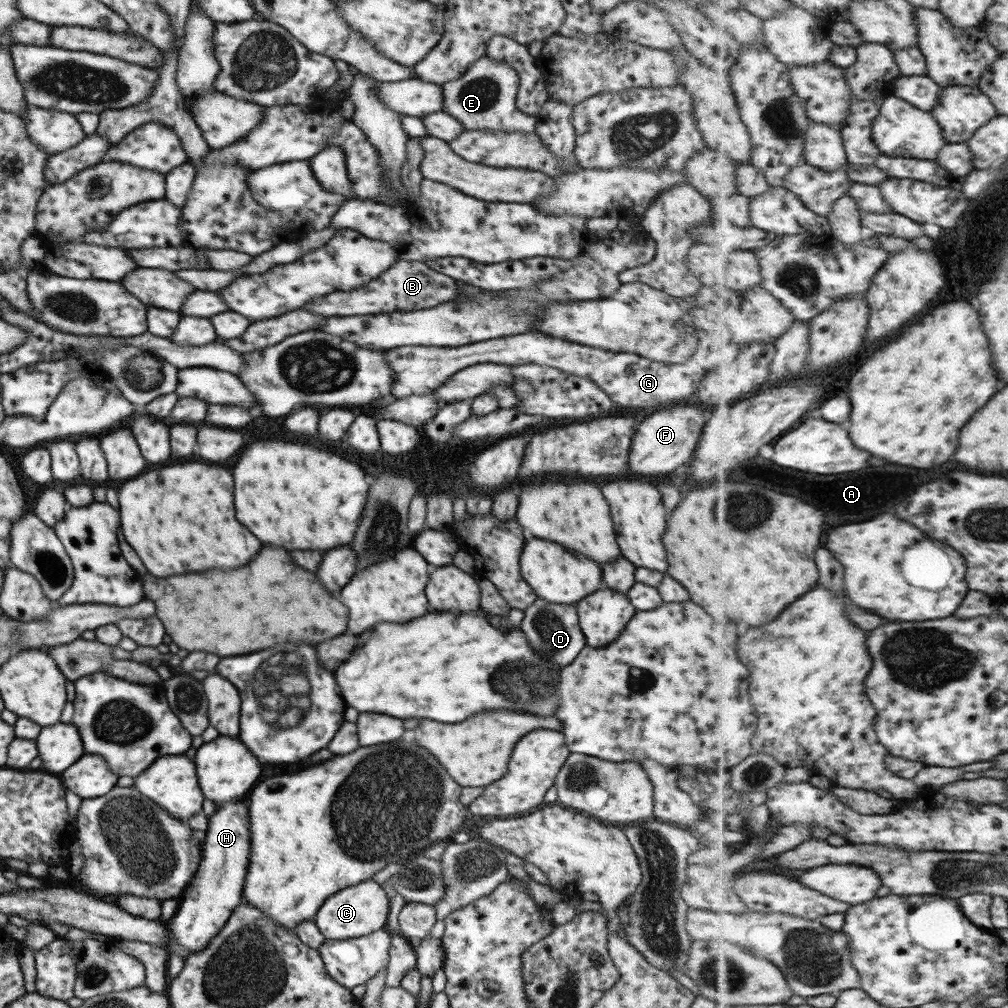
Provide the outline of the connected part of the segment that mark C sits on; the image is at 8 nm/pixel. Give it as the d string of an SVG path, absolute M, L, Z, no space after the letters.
M371 879L331 894L312 918L319 933L329 940L347 940L385 929L389 901L380 884Z

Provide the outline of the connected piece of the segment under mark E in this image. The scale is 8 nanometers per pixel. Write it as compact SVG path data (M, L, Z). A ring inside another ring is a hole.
M483 55L469 65L459 78L440 85L441 111L453 116L465 131L534 132L535 115L521 112L515 104L518 82L517 73L508 64Z

